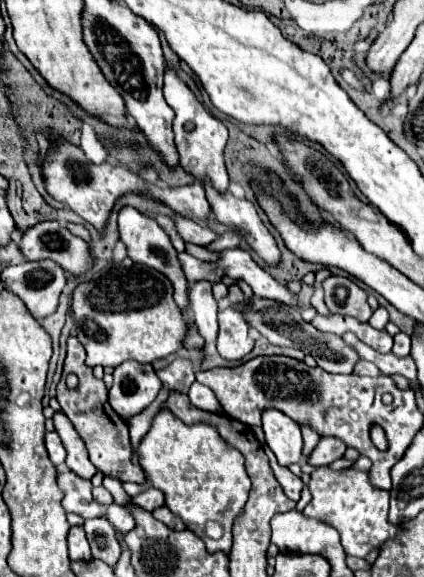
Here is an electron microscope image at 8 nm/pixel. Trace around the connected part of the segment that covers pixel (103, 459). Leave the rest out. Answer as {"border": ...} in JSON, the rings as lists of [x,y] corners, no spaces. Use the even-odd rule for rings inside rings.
{"border":[[[70,335],[66,341],[66,361],[64,361],[64,373],[62,379],[56,387],[56,399],[62,407],[62,411],[70,417],[70,421],[74,423],[76,431],[80,433],[80,437],[84,439],[88,453],[90,453],[90,461],[94,463],[94,467],[98,471],[102,471],[104,475],[112,475],[118,481],[134,481],[134,483],[144,483],[144,471],[140,465],[132,465],[130,457],[132,457],[132,447],[130,447],[130,439],[128,439],[128,423],[110,407],[108,403],[108,387],[102,379],[96,379],[92,375],[92,367],[88,367],[84,363],[84,345]],[[68,373],[76,373],[80,379],[78,389],[70,391],[66,387],[66,375]]]}

